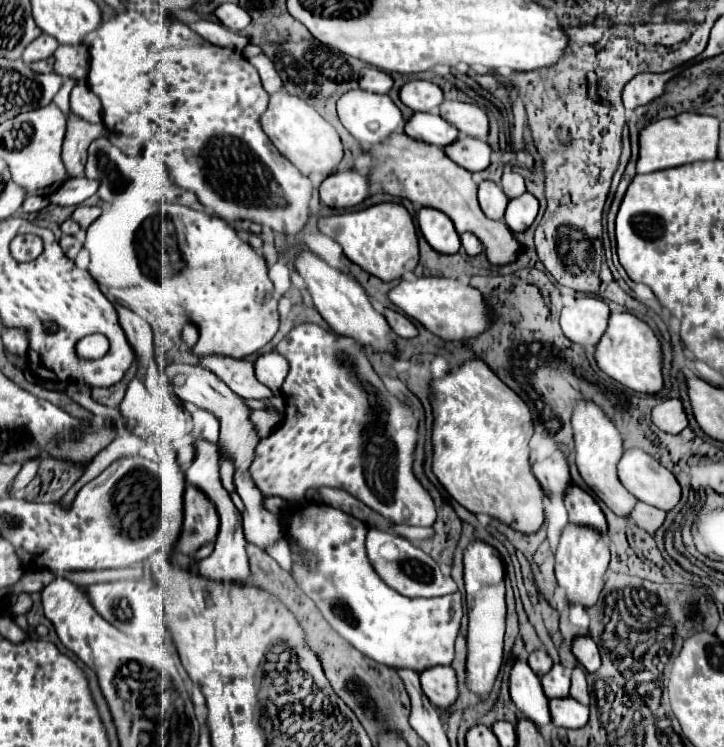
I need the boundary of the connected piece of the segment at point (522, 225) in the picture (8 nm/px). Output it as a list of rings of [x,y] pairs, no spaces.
[[[523,193],[509,201],[505,211],[505,221],[511,231],[525,231],[539,213],[539,201],[531,193]]]

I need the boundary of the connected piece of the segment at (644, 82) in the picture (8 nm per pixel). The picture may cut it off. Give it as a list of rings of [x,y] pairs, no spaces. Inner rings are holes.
[[[643,73],[643,75],[637,75],[623,89],[625,109],[635,111],[637,107],[643,107],[643,105],[649,105],[651,101],[655,101],[657,97],[661,97],[665,93],[665,87],[673,77],[675,77],[673,73],[665,73],[665,75],[647,75],[647,73]]]

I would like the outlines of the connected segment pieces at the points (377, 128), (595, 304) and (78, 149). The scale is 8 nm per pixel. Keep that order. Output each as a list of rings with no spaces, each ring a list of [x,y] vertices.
[[[355,89],[355,91],[345,93],[337,101],[337,113],[339,113],[339,119],[341,119],[343,127],[363,147],[371,147],[371,145],[383,143],[389,135],[393,135],[397,129],[403,129],[403,125],[405,125],[399,107],[389,99],[389,95],[375,95],[375,93],[363,91],[363,89]]]
[[[581,295],[575,299],[573,305],[563,307],[561,311],[561,329],[563,335],[579,345],[591,343],[595,345],[603,331],[607,329],[609,319],[609,307],[597,297]]]
[[[71,115],[63,141],[63,163],[65,163],[67,175],[71,179],[83,175],[87,150],[91,141],[106,136],[107,130],[103,123],[99,123],[99,125],[83,123],[83,119]]]

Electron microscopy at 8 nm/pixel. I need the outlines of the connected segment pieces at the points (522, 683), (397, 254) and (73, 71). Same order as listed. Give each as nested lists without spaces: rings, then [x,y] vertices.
[[[525,659],[515,661],[511,669],[511,679],[509,679],[509,691],[511,699],[519,711],[521,717],[529,719],[531,723],[537,725],[539,731],[551,723],[551,713],[549,713],[549,699],[543,693],[539,677],[531,671]]]
[[[379,203],[361,211],[347,211],[341,215],[319,217],[319,231],[343,247],[349,261],[379,277],[381,281],[395,281],[405,271],[413,271],[419,261],[417,233],[409,211],[399,203]]]
[[[59,45],[54,53],[54,70],[73,79],[85,79],[89,71],[89,46]]]

